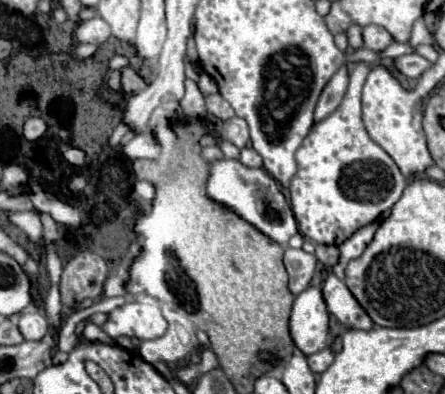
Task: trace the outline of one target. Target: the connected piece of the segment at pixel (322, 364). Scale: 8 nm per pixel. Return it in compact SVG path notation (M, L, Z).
M326 346L324 350L308 356L308 366L316 372L316 374L322 374L334 360L334 350L330 346Z

